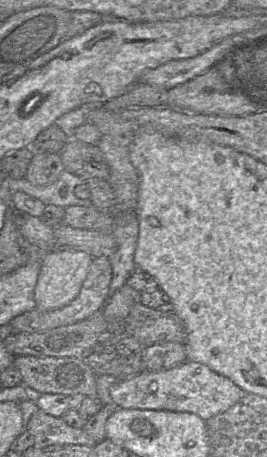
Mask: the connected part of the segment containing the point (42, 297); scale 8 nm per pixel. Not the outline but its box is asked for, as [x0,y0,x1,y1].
[34,249,93,311]

